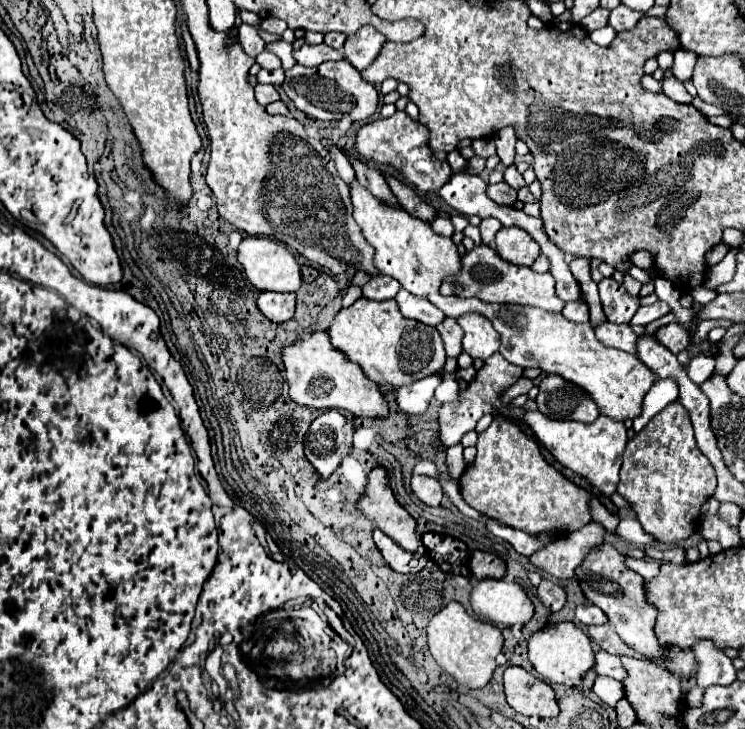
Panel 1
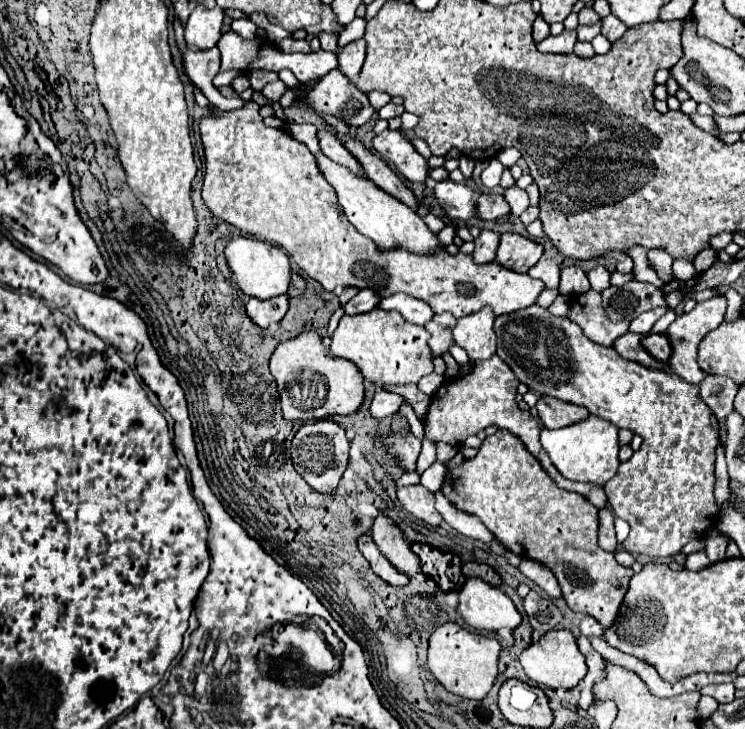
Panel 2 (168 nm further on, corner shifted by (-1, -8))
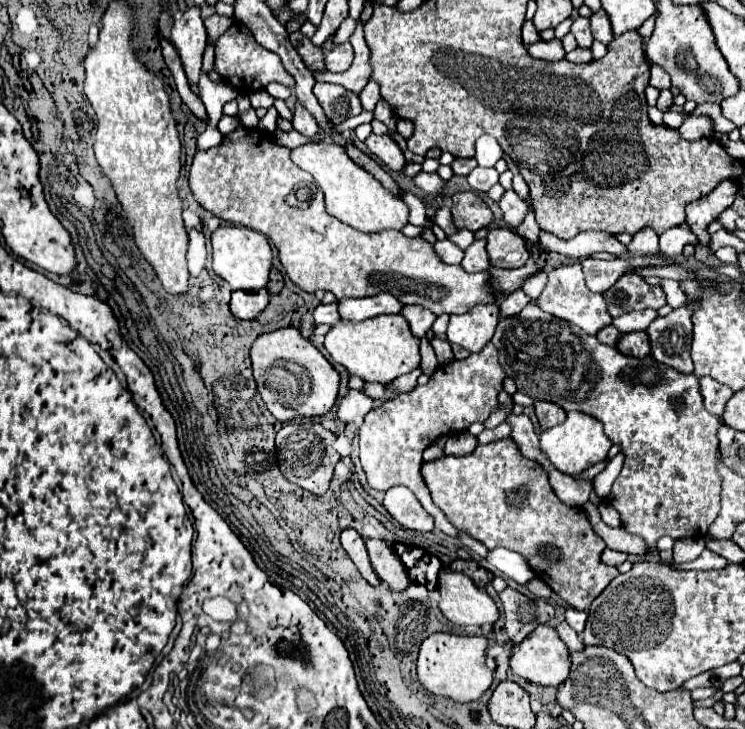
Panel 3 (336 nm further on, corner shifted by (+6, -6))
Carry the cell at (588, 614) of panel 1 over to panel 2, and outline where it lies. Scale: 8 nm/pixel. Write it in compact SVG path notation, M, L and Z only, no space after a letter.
M584 616L578 628L580 628L580 632L582 632L584 636L588 636L588 638L602 636L602 632L604 632L604 626L600 626L600 622L596 622L596 618L592 618L592 616Z

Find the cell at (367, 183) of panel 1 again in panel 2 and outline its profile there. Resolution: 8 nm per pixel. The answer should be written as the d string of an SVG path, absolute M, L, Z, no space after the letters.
M318 130L318 142L320 142L320 150L322 150L328 158L332 158L334 162L346 166L348 170L352 170L352 172L356 172L356 174L362 172L362 168L360 168L360 164L356 162L356 158L340 144L340 140L336 138L336 134L332 134L332 132L328 132L328 130Z

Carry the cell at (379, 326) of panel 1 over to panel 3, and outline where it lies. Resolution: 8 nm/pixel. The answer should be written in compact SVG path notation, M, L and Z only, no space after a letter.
M383 314L361 322L337 322L325 336L325 348L331 358L343 364L349 374L359 378L377 378L379 384L387 384L401 374L407 374L419 366L419 340L411 334L407 320L401 314Z

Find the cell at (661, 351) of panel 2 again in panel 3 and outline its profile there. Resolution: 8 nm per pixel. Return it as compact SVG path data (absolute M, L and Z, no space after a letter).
M631 332L629 336L621 336L617 348L623 352L623 354L631 354L635 358L645 358L651 354L651 344L649 344L649 338L645 332Z

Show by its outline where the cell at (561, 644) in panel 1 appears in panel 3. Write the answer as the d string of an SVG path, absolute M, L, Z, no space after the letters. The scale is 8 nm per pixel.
M543 624L537 626L521 644L519 648L513 648L513 656L509 660L509 666L515 674L519 674L521 678L535 682L535 684L543 684L543 686L561 686L565 682L565 678L569 676L571 670L571 656L569 650L565 648L563 640L557 636L557 630Z

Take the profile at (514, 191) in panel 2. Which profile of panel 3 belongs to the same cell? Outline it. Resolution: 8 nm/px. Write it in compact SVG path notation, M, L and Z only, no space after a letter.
M507 190L501 200L499 200L499 206L503 210L503 216L505 216L505 222L513 228L517 228L527 212L527 204L523 198L519 198L519 194L515 190Z

